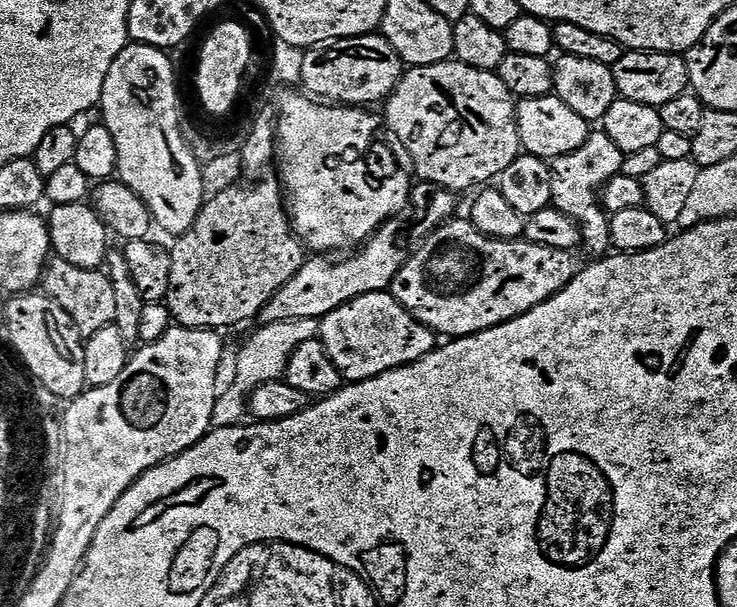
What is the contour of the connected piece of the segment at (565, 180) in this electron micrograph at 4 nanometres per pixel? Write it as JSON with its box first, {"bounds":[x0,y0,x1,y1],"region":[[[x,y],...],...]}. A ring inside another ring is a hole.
{"bounds":[551,130,625,258],"region":[[[597,130],[589,135],[585,144],[578,146],[578,150],[551,161],[552,204],[580,227],[580,243],[592,258],[603,258],[609,255],[612,248],[612,235],[608,225],[610,216],[604,211],[602,193],[605,184],[621,175],[624,157],[625,152],[614,144],[613,139],[603,130]]]}

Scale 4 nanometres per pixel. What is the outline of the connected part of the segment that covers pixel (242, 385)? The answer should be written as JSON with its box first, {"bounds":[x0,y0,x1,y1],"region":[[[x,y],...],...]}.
{"bounds":[212,320,320,428],"region":[[[291,320],[290,322],[274,322],[257,327],[257,332],[244,344],[240,357],[236,360],[236,377],[232,380],[228,392],[221,391],[216,398],[212,428],[235,428],[245,419],[250,397],[256,389],[266,382],[281,379],[298,346],[302,342],[310,342],[320,335],[319,320]]]}

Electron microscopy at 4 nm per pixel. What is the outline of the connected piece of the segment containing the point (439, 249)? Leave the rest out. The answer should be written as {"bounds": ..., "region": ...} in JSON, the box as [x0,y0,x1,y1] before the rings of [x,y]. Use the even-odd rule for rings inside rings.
{"bounds":[390,218,578,337],"region":[[[453,218],[429,232],[390,289],[415,320],[441,337],[473,336],[510,322],[556,296],[578,271],[572,252],[538,246],[523,238],[495,240],[476,229],[471,219],[460,219]]]}

